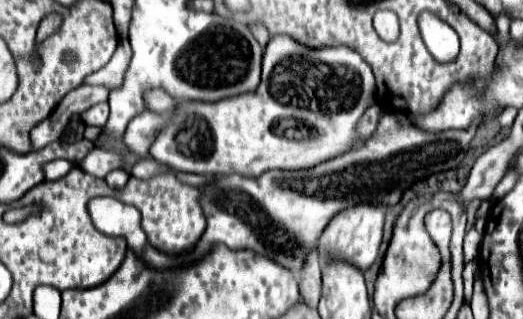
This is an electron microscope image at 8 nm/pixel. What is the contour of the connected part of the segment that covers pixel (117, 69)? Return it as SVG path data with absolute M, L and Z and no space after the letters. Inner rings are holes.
M120 40L116 51L112 55L108 65L102 67L98 73L87 76L83 84L87 85L106 85L108 89L116 89L122 83L124 71L128 67L132 58L132 49L129 40Z

